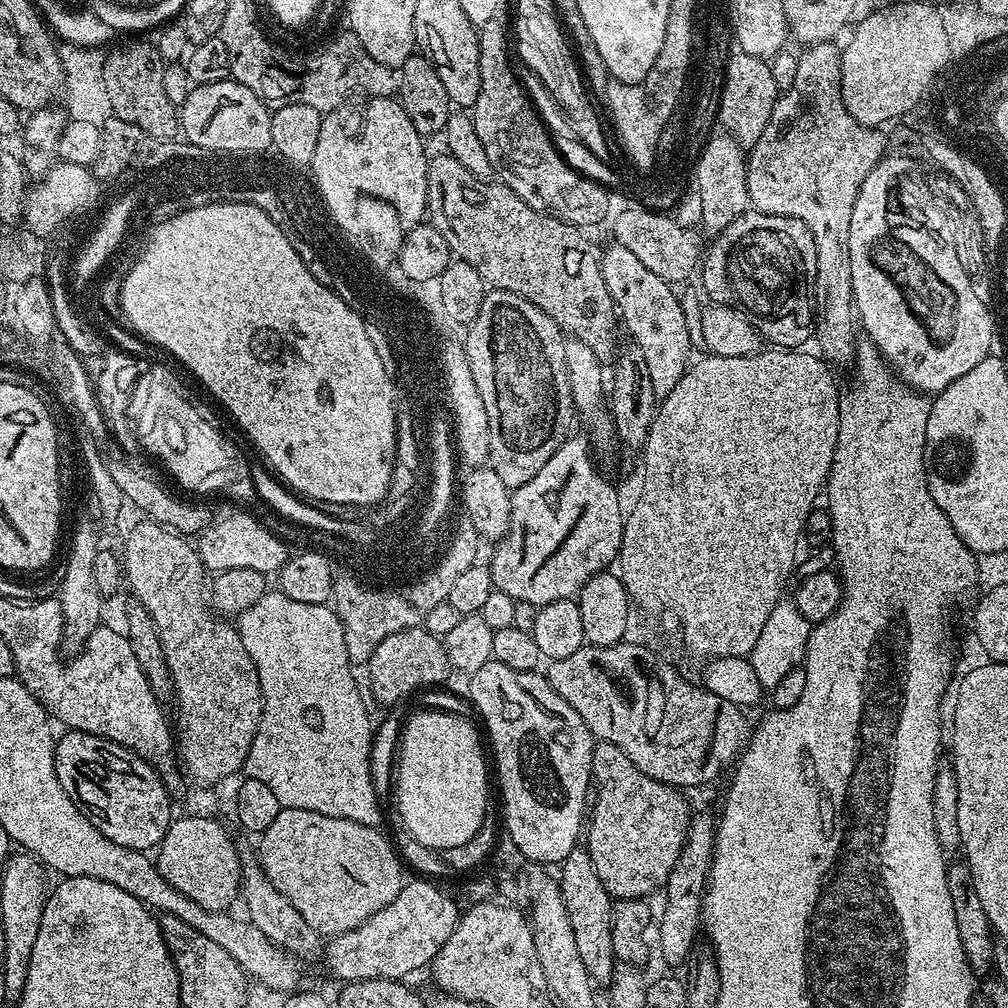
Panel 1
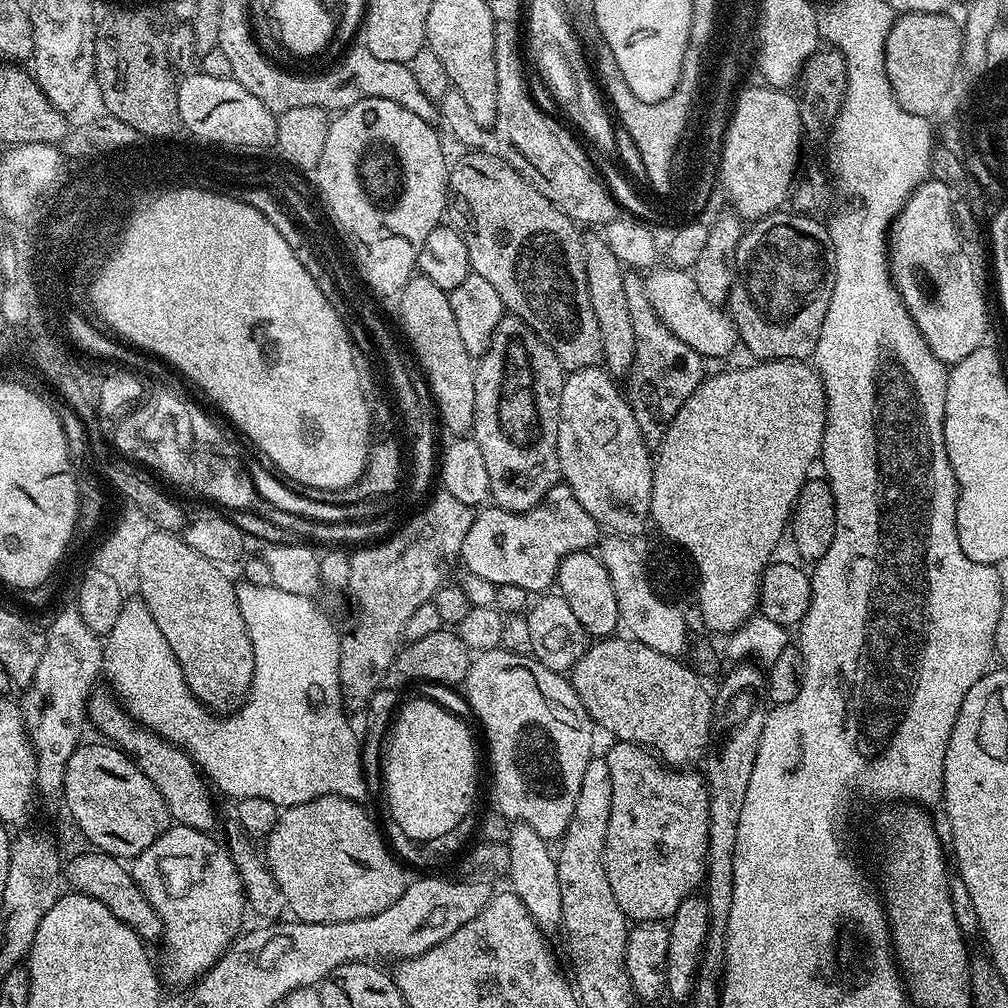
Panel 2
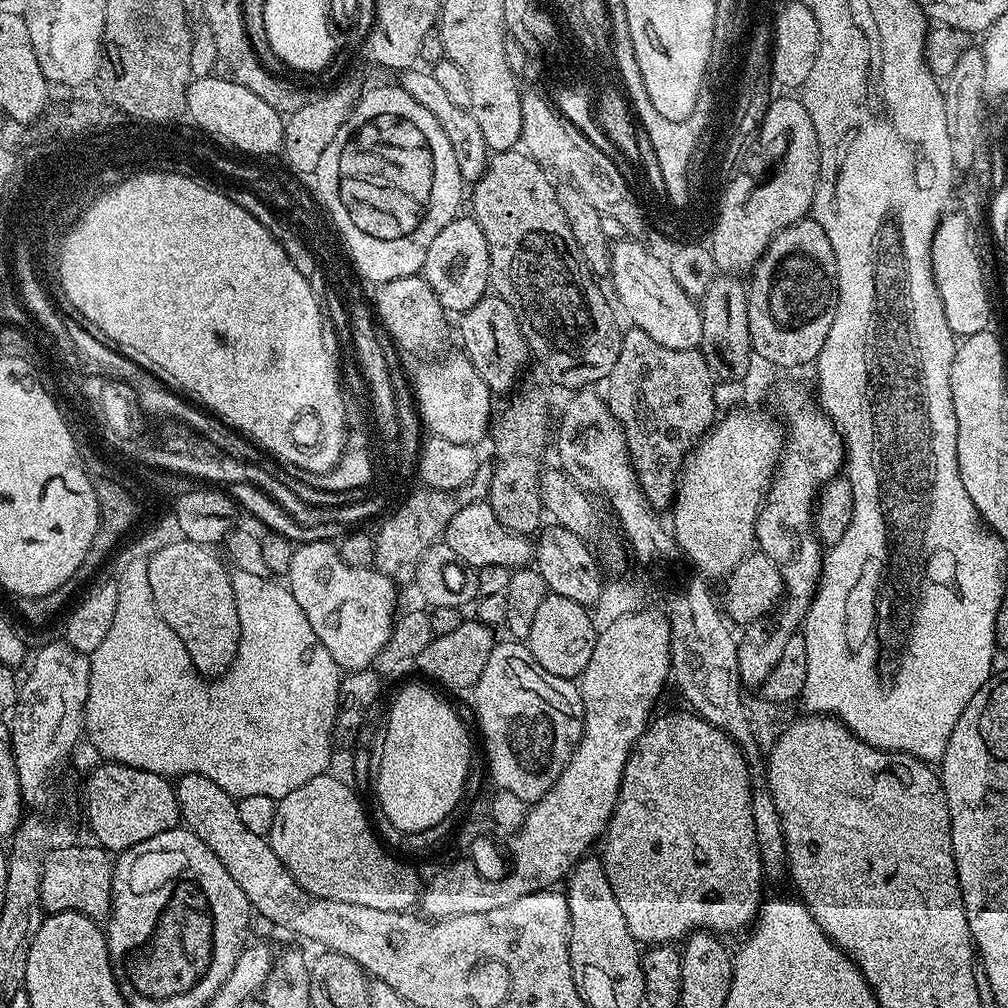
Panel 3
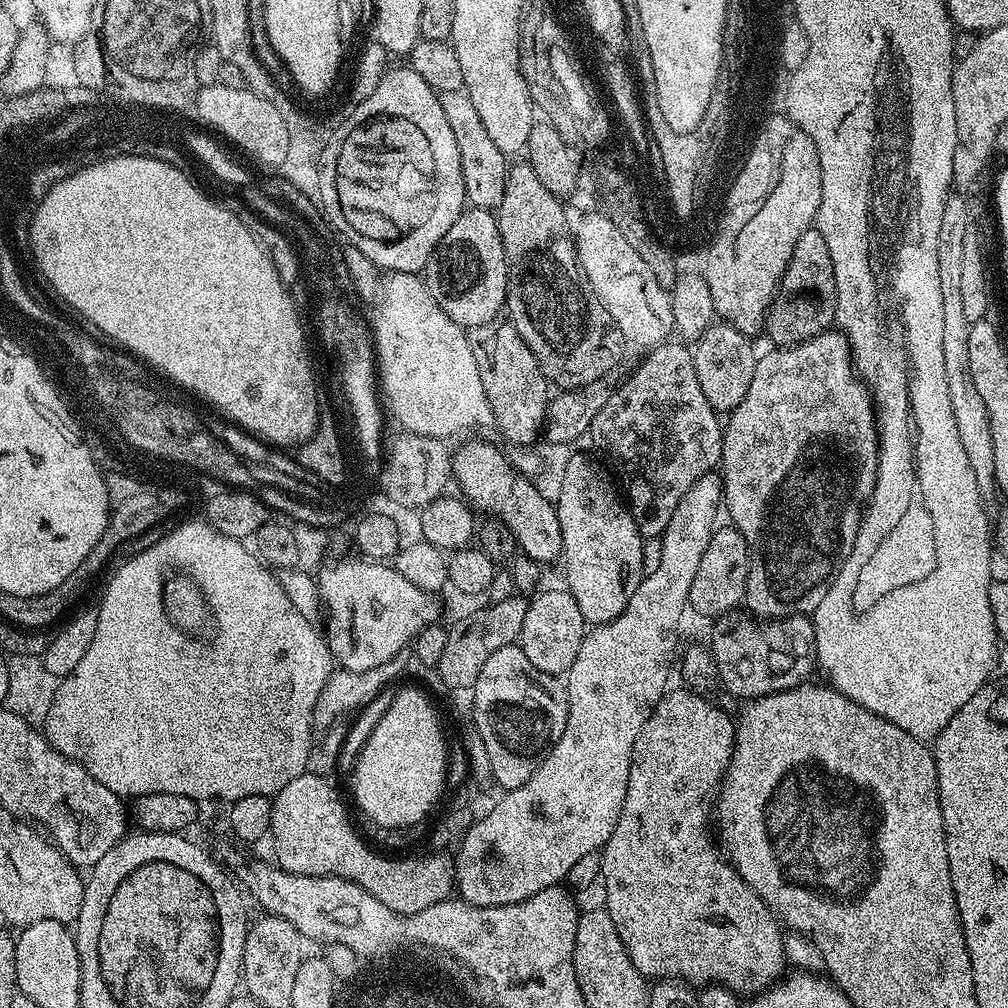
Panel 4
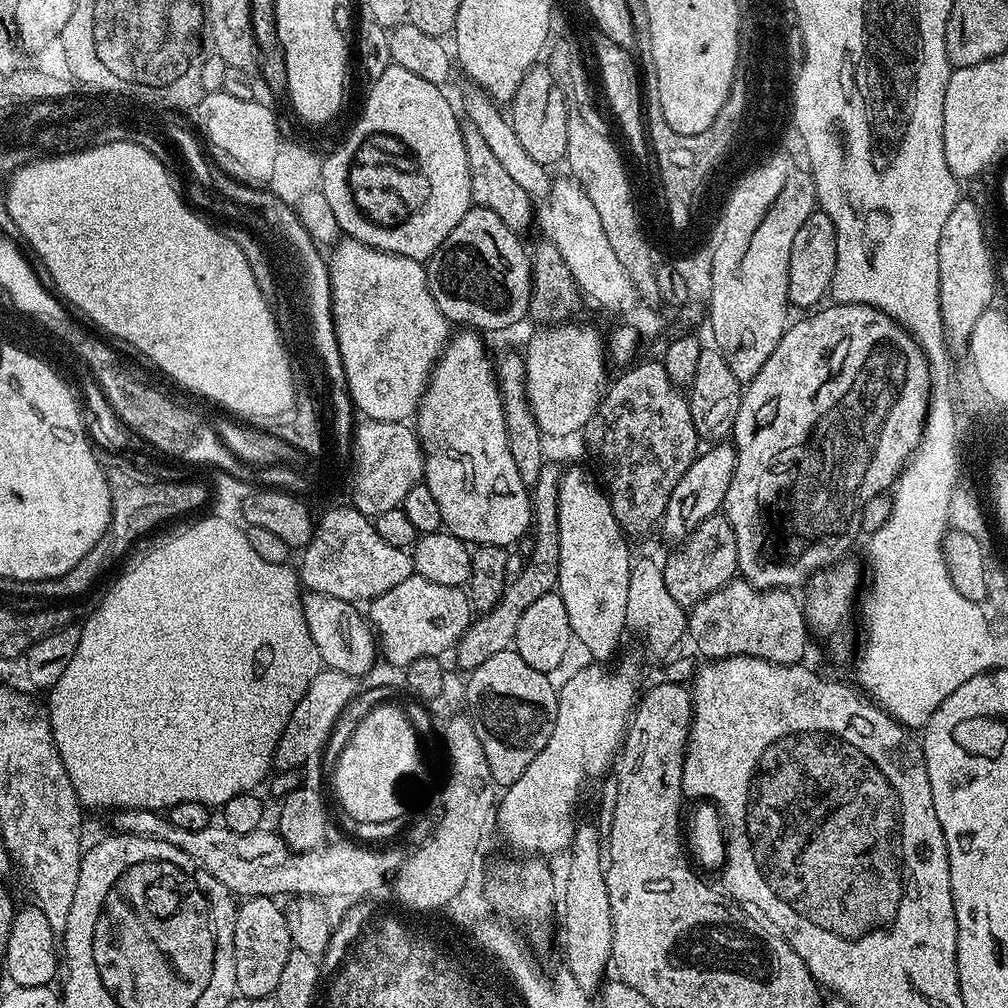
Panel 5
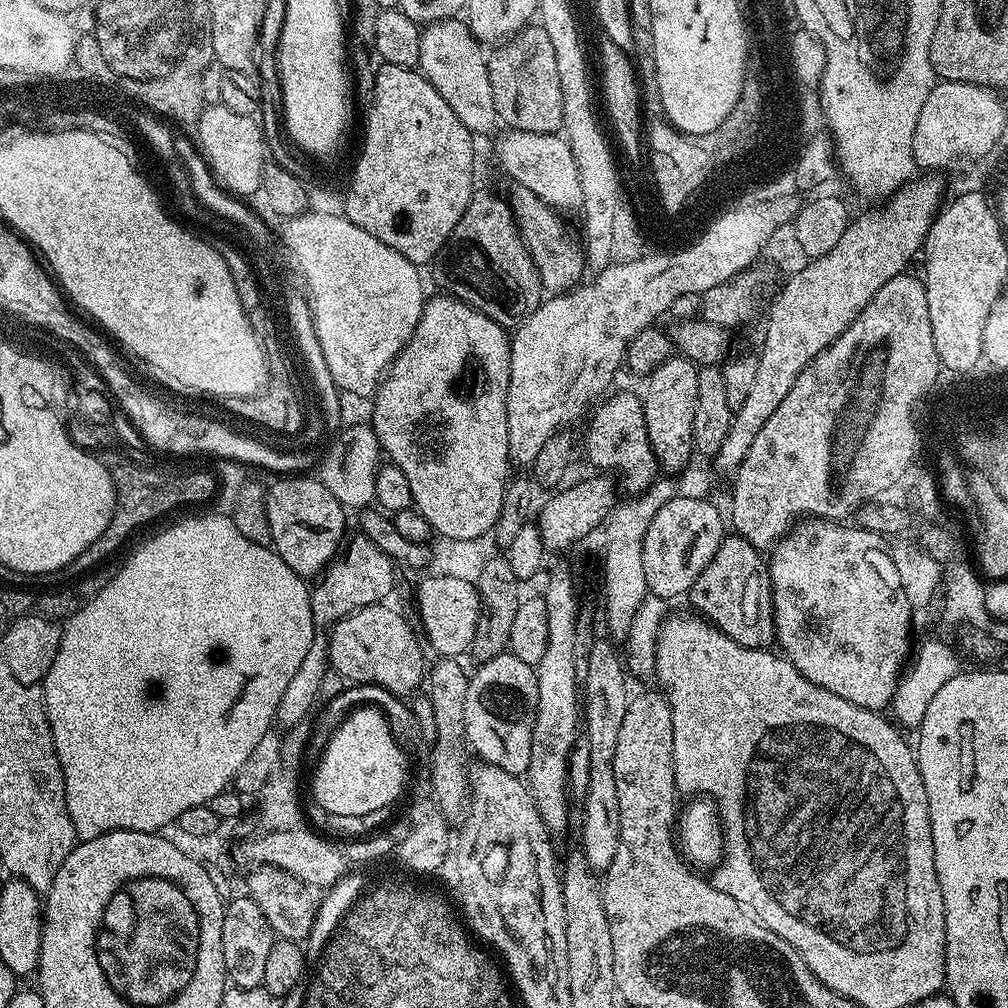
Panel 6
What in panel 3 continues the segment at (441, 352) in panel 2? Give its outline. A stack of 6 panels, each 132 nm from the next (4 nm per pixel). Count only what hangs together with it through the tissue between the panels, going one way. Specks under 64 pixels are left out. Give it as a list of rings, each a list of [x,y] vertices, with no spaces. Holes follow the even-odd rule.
[[[421,275],[392,279],[375,289],[374,312],[377,321],[388,330],[391,341],[401,350],[434,358],[446,346],[448,318],[446,309],[438,302],[430,286]]]

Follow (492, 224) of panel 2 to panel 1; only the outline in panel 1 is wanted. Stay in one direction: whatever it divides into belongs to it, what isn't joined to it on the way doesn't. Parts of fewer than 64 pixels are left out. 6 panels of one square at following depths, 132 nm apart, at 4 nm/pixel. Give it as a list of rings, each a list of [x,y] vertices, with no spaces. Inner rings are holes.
[[[441,154],[441,156],[433,155],[428,161],[426,202],[430,206],[436,204],[436,192],[440,195],[440,205],[436,208],[434,223],[440,229],[440,233],[446,238],[449,253],[455,259],[465,260],[470,266],[474,266],[474,270],[478,270],[478,274],[484,280],[485,285],[502,292],[513,292],[530,302],[534,302],[534,306],[541,308],[559,327],[566,326],[566,320],[570,320],[570,316],[578,316],[582,312],[582,308],[586,308],[590,304],[590,300],[613,300],[611,294],[606,290],[606,282],[602,278],[602,270],[600,269],[597,253],[592,253],[592,248],[588,245],[587,238],[580,233],[583,231],[577,225],[568,224],[565,220],[558,220],[555,216],[549,216],[547,212],[539,212],[530,206],[526,206],[526,202],[522,202],[522,198],[518,198],[518,194],[514,194],[505,184],[478,179],[477,176],[470,174],[466,170],[466,166],[462,166],[458,162],[458,158],[447,154]]]

